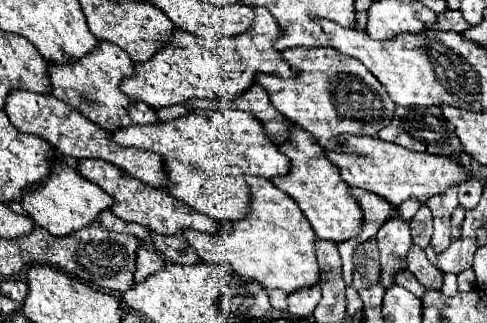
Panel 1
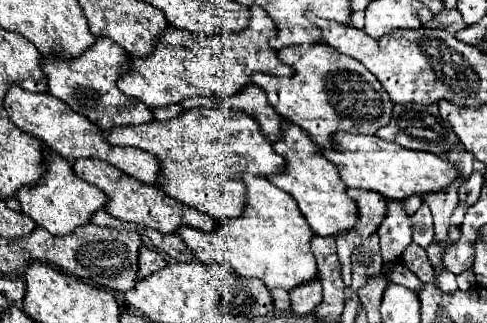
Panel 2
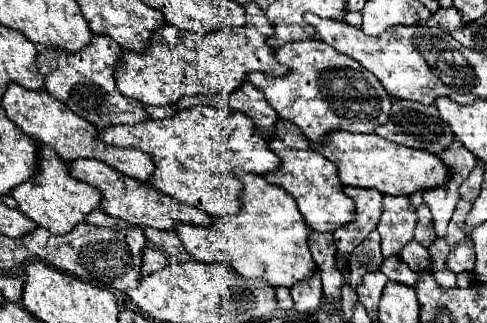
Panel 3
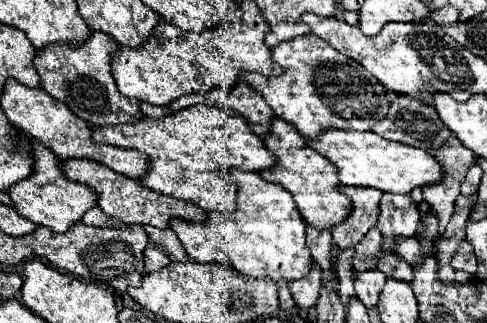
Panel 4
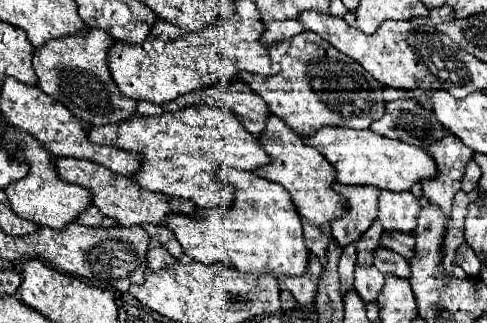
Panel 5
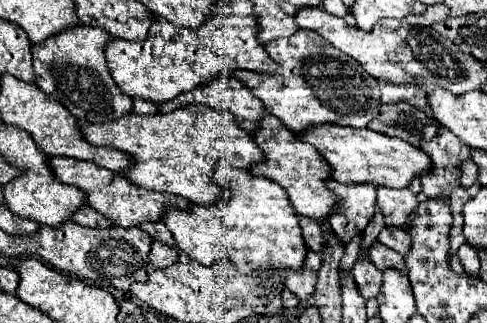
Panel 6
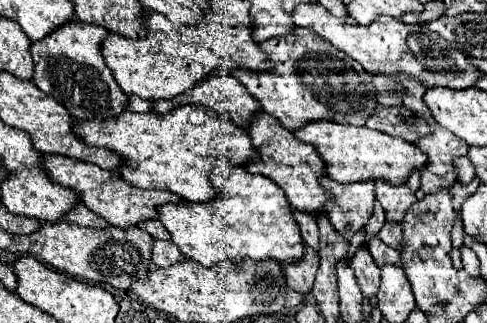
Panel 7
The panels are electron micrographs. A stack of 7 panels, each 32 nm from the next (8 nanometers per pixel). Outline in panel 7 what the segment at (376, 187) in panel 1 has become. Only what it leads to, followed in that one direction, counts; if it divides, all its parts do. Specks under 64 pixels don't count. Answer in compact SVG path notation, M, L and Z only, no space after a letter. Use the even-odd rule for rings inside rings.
M308 124L308 128L300 128L294 134L298 140L312 144L320 158L326 162L326 172L332 180L350 184L350 182L364 182L364 180L384 180L388 184L400 186L406 184L412 170L422 170L428 162L428 156L414 144L408 144L396 136L388 136L384 132L368 130L366 126L352 126L352 124Z

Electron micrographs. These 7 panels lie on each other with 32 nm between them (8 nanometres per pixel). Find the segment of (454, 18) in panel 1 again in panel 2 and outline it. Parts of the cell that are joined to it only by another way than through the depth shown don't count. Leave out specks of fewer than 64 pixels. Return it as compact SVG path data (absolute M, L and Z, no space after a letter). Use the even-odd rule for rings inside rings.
M444 10L444 12L436 14L436 18L430 22L430 26L432 28L444 28L450 32L458 32L468 24L462 20L462 14L458 10Z

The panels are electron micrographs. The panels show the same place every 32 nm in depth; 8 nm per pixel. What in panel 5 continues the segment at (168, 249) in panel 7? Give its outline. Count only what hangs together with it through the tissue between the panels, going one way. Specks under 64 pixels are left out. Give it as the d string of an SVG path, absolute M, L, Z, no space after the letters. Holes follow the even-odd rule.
M162 246L150 248L148 254L146 254L146 260L148 260L148 268L150 270L158 270L158 268L164 268L164 266L168 266L168 264L174 262L172 254L166 248L162 248Z

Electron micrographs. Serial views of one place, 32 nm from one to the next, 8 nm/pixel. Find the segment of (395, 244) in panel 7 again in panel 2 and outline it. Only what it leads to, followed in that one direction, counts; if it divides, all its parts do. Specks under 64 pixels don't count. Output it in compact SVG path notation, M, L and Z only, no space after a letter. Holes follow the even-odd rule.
M412 242L412 244L408 246L408 250L404 252L402 260L404 260L406 268L412 270L422 282L438 284L438 280L436 280L436 270L434 270L434 266L428 262L428 256L426 256L426 250L424 250L424 248L420 248L418 244Z

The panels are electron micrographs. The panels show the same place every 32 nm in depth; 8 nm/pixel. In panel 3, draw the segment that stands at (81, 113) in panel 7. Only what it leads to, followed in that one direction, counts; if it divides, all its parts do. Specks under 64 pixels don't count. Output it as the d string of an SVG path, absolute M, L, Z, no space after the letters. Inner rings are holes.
M94 36L94 40L80 54L62 54L60 50L46 48L38 56L38 70L46 80L46 92L68 104L72 112L84 116L96 128L104 130L118 124L138 124L150 118L144 104L122 96L114 80L122 54L124 50L110 36Z

